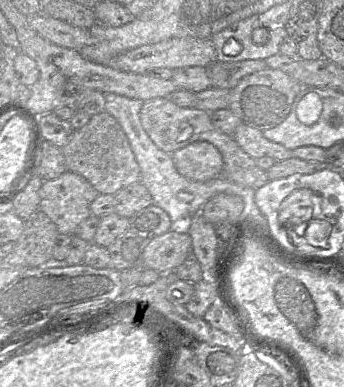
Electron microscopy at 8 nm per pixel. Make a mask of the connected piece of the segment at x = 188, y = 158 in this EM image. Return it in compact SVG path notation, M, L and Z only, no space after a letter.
M207 141L190 143L171 153L171 157L179 174L191 181L207 181L222 175L222 156Z

